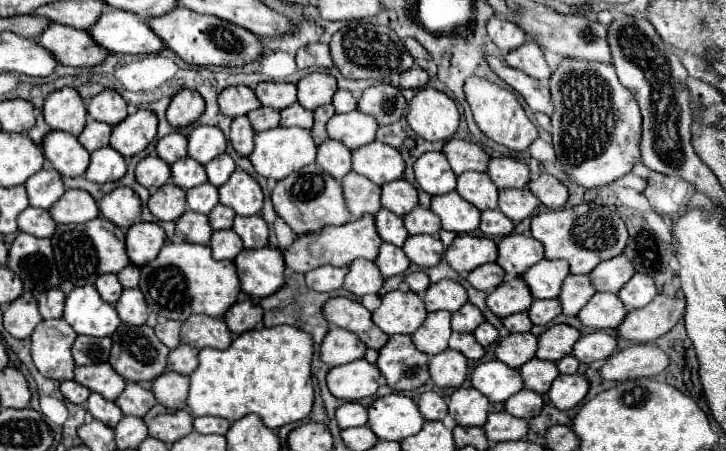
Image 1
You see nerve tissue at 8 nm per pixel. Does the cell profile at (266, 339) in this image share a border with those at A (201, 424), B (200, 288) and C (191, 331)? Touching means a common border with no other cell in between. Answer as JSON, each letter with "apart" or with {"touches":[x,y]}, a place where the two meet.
{"A":{"touches":[214,415]},"B":"apart","C":{"touches":[219,349]}}

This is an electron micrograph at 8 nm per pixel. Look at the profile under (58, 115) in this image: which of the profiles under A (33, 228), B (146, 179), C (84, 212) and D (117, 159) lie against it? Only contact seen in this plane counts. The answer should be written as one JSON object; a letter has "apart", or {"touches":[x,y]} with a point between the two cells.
{"A":"apart","B":"apart","C":"apart","D":"apart"}

